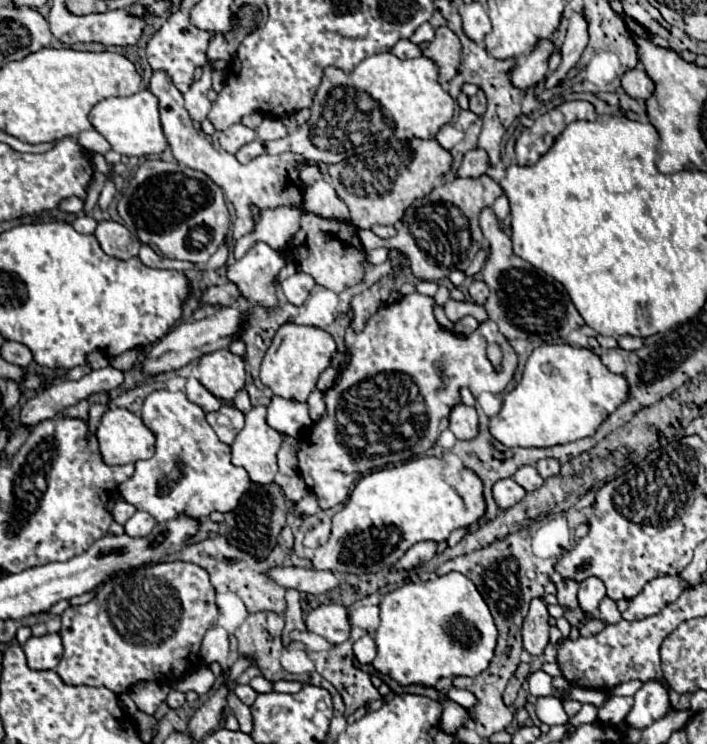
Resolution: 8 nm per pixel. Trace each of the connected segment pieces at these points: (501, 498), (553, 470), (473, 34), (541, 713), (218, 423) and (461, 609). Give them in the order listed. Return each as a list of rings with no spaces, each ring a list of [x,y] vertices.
[[[502,479],[494,485],[494,501],[502,511],[516,505],[524,495],[526,491],[514,479]]]
[[[540,459],[536,463],[536,469],[542,479],[548,479],[548,477],[554,477],[560,473],[560,463],[556,459]]]
[[[482,3],[460,5],[460,17],[462,17],[462,29],[466,37],[482,45],[484,37],[490,33],[490,19],[486,13],[486,7]]]
[[[540,697],[536,703],[536,713],[538,713],[538,719],[542,723],[546,723],[548,727],[568,723],[568,715],[566,715],[560,699],[542,699]]]
[[[222,405],[218,411],[206,415],[208,425],[214,429],[218,439],[226,445],[232,445],[236,435],[244,427],[244,415],[234,405]]]
[[[448,573],[432,581],[408,583],[396,591],[390,591],[380,601],[380,627],[376,629],[376,659],[372,661],[374,669],[390,675],[400,685],[424,685],[434,687],[438,679],[444,677],[476,677],[482,673],[494,657],[498,630],[490,609],[474,583],[462,573]]]

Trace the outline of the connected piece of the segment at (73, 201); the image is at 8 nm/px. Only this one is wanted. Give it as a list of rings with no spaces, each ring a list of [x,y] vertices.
[[[68,197],[68,199],[62,199],[62,201],[60,201],[58,209],[64,211],[64,213],[70,213],[70,215],[76,215],[76,213],[82,211],[82,205],[84,205],[82,199],[78,199],[78,197]]]

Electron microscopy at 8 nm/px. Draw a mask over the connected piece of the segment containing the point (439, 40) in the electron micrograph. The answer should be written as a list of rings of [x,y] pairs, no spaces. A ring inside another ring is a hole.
[[[438,27],[434,41],[422,53],[438,65],[440,83],[448,83],[458,73],[458,65],[462,61],[462,45],[448,27]]]

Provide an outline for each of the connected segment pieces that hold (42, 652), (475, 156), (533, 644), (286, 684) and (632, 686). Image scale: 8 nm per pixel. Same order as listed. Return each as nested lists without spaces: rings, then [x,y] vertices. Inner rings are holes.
[[[44,635],[44,637],[30,637],[24,645],[24,653],[28,659],[28,667],[34,671],[50,671],[56,669],[62,657],[62,641],[60,635]]]
[[[472,149],[464,155],[462,159],[462,165],[458,169],[458,177],[482,177],[486,173],[486,169],[490,167],[490,161],[488,161],[488,155],[486,151],[482,149]]]
[[[532,599],[530,603],[530,611],[524,617],[524,625],[522,625],[522,639],[524,639],[524,649],[530,655],[542,655],[546,643],[548,643],[548,609],[546,603],[542,599]]]
[[[276,681],[272,691],[282,691],[282,693],[298,693],[302,689],[302,683],[296,683],[296,681]]]
[[[628,681],[628,683],[622,683],[622,685],[614,687],[612,693],[614,695],[634,695],[640,687],[642,687],[642,681]]]

